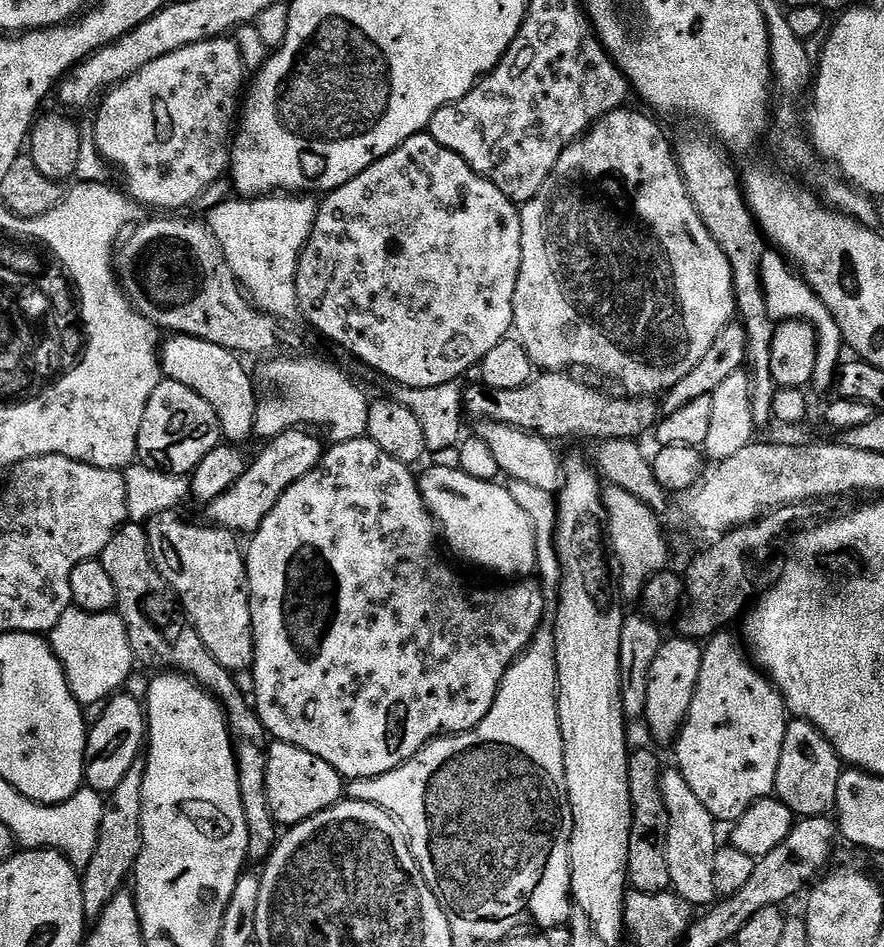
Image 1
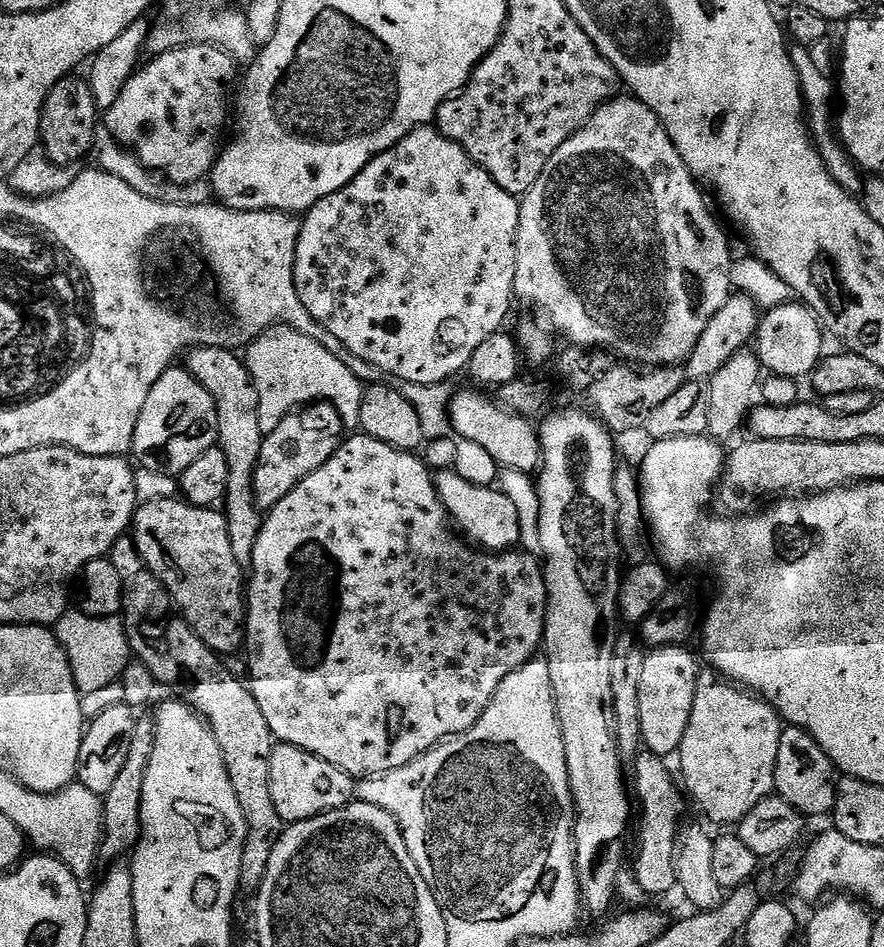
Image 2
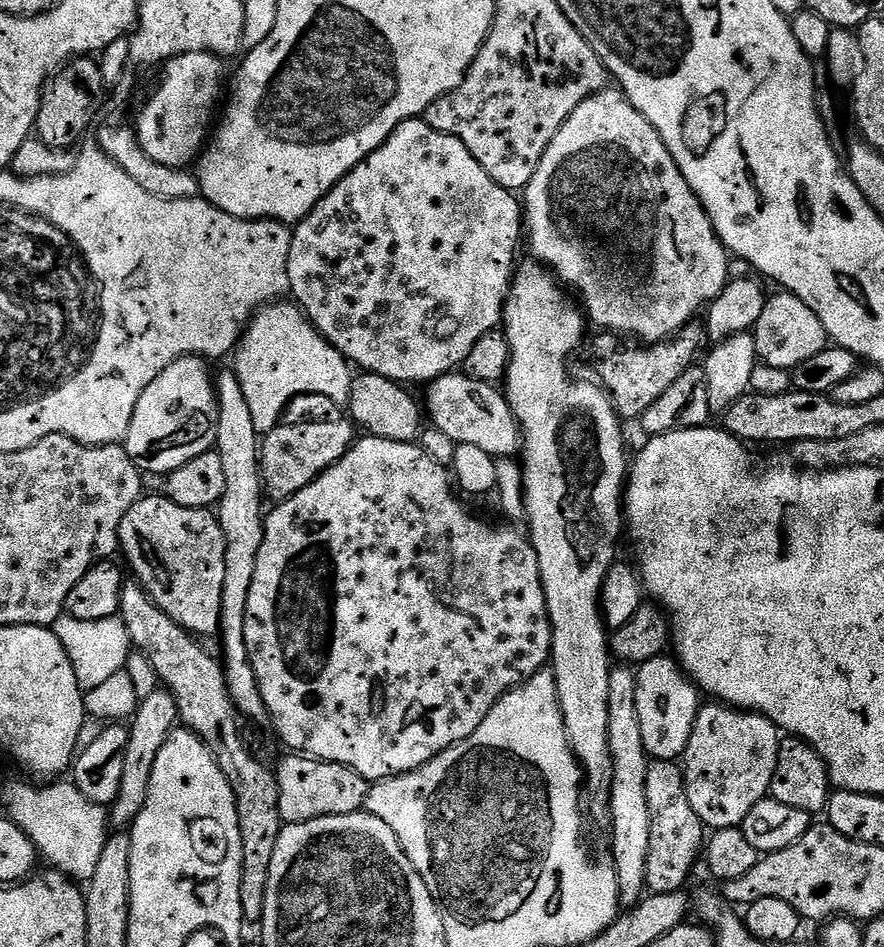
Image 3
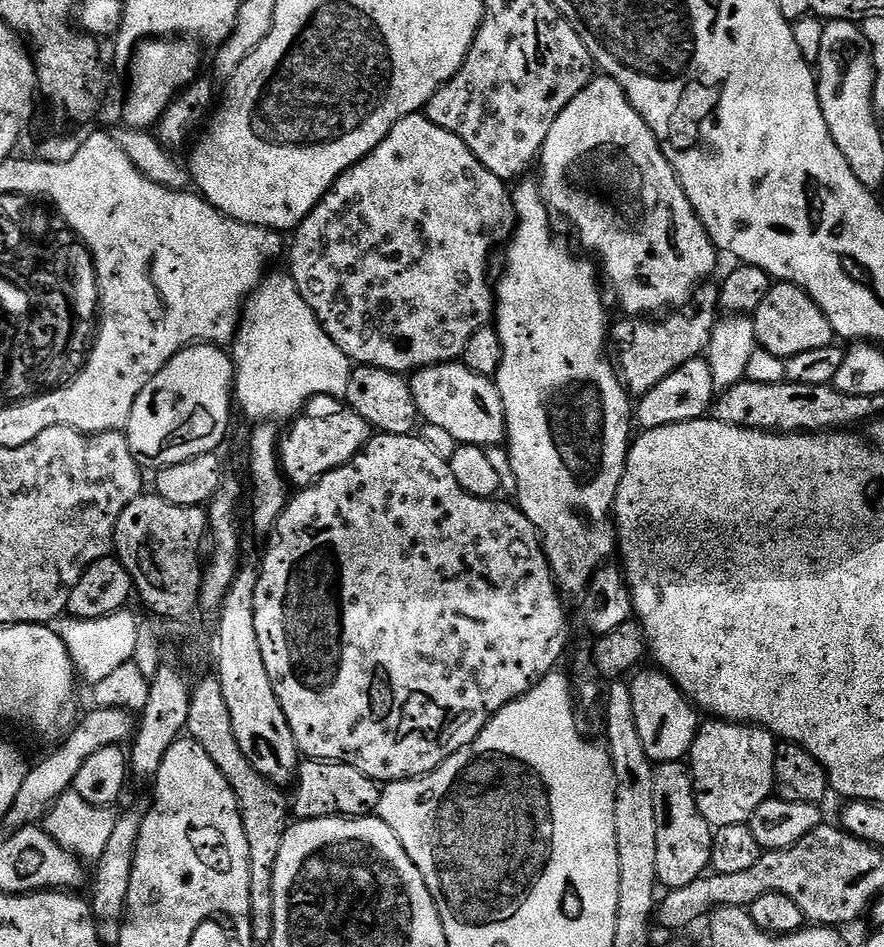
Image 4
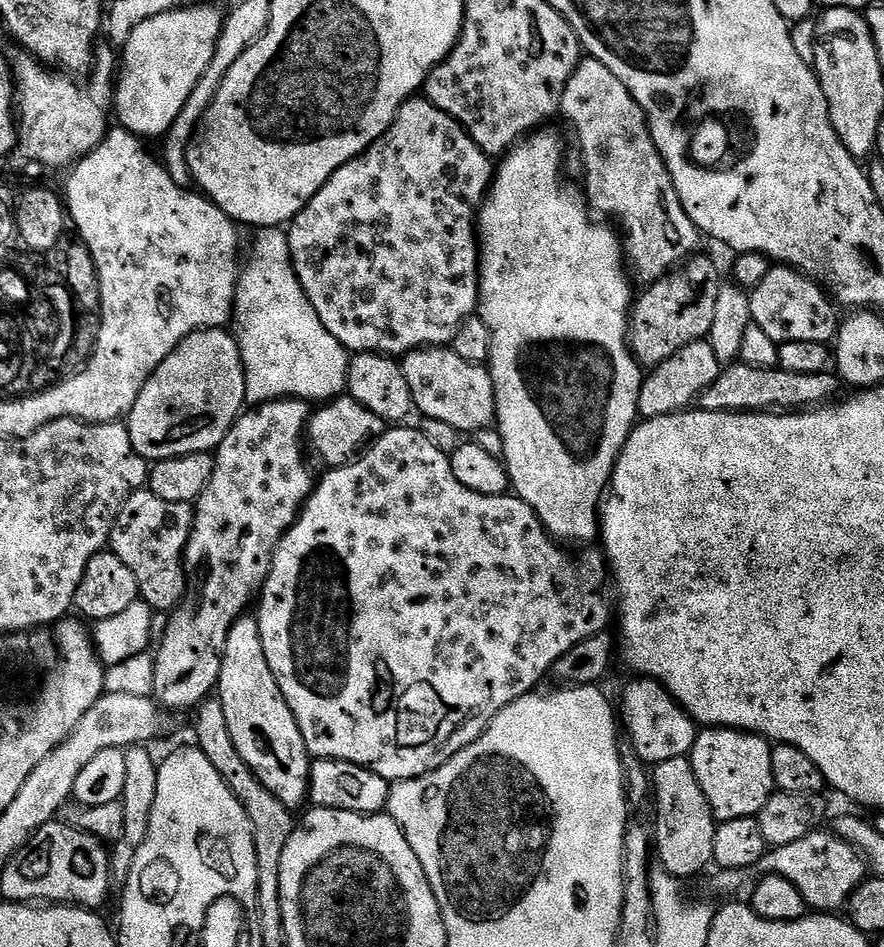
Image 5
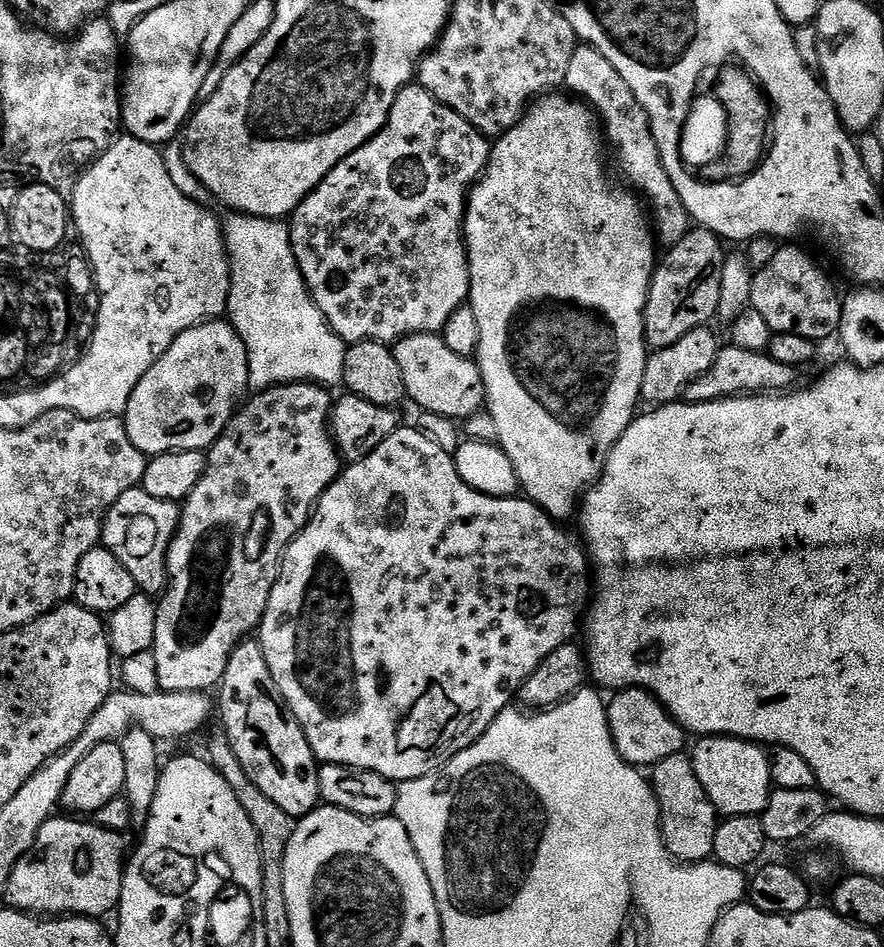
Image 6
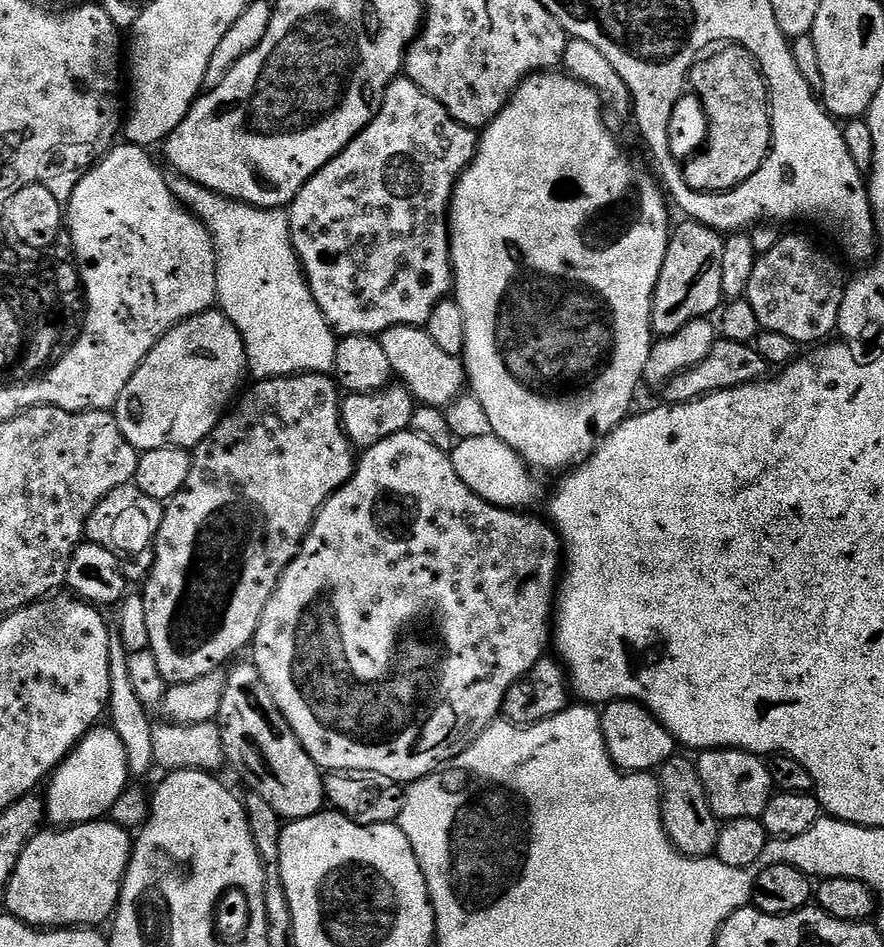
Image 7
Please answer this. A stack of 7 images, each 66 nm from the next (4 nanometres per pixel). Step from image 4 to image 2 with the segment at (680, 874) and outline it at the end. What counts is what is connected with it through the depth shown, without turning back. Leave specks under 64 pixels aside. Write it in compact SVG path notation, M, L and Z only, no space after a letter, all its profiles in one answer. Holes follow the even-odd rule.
M644 750L637 757L634 766L634 796L635 799L636 796L640 799L640 853L636 856L636 884L648 896L664 896L671 888L673 891L677 887L676 846L682 831L680 815L684 812L685 797L674 772L672 777L671 770L664 764L667 763L661 757Z

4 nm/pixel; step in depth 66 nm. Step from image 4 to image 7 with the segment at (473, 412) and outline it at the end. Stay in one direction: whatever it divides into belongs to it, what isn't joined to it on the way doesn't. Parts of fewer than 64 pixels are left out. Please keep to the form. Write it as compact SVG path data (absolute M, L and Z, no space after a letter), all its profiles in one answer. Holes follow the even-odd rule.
M394 326L380 333L378 339L382 350L386 350L386 358L390 358L390 366L399 383L421 405L444 410L465 391L466 373L461 357L446 354L446 350L442 350L442 346L438 346L423 327Z

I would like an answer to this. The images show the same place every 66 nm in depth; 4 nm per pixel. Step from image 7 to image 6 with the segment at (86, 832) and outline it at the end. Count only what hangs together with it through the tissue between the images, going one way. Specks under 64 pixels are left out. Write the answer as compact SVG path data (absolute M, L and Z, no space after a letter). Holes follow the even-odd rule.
M57 814L46 822L46 826L42 826L42 830L38 830L38 838L34 838L34 846L30 846L28 851L24 853L22 858L18 858L18 862L10 870L10 878L6 882L6 890L2 894L2 900L5 900L9 909L17 912L27 912L29 914L43 914L48 918L63 918L66 916L86 916L89 918L104 918L107 912L115 913L120 906L120 895L122 894L122 882L124 881L124 869L126 867L126 851L124 852L124 844L121 833L111 832L109 828L102 828L95 822L89 822L84 818L69 818L67 815Z

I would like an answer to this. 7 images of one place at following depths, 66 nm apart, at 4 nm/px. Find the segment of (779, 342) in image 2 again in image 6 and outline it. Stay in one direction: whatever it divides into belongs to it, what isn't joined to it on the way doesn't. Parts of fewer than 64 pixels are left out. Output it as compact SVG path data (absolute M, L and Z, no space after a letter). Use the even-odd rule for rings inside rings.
M777 247L774 258L753 275L750 308L762 316L772 334L781 332L823 342L827 336L837 335L842 296L836 293L831 278L796 247Z

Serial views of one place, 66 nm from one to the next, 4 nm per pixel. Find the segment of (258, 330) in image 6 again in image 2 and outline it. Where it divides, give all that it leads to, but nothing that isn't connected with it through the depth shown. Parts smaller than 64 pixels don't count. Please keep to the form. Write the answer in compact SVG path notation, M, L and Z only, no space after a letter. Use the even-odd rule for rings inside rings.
M281 322L272 325L247 345L246 352L248 352L248 356L246 355L248 373L254 382L254 390L258 392L258 422L265 434L272 432L293 412L313 402L327 402L337 410L344 410L348 400L357 399L358 382L348 373L346 366L342 366L342 362L338 362L338 358L334 358L334 354L330 354L326 346L318 346L314 338L306 338L289 324Z

